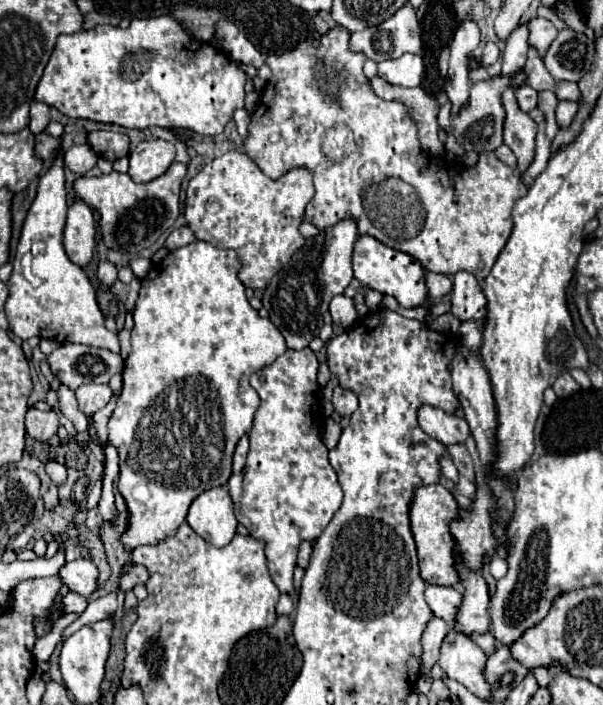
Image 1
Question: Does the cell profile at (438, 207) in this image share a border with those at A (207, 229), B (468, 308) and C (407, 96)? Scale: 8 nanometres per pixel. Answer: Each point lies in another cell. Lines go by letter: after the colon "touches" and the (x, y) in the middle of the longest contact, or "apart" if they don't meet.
A: touches (284, 174)
B: touches (468, 271)
C: touches (408, 116)

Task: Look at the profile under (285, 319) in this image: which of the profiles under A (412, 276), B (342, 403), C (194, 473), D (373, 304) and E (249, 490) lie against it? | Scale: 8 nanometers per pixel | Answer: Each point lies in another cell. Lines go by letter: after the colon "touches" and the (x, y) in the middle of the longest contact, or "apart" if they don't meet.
A: touches (351, 258)
B: apart
C: touches (278, 330)
D: apart
E: touches (297, 349)

